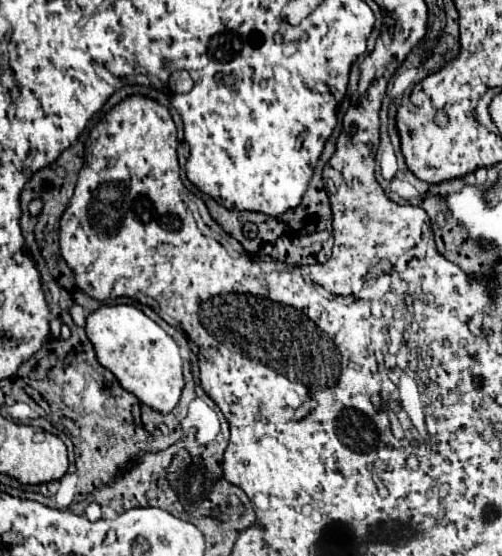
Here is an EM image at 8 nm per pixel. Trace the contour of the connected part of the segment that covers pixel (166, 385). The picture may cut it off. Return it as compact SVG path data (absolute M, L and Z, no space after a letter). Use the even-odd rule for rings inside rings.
M74 305L70 315L80 327L84 327L86 321L86 335L94 345L100 365L112 373L118 373L118 381L128 393L136 395L144 405L160 413L168 413L176 407L184 389L182 359L178 345L166 333L164 337L156 337L156 341L154 337L150 339L150 333L158 331L160 325L156 325L134 305L102 305L88 317L80 305ZM136 347L142 347L142 353L140 349L136 351Z

